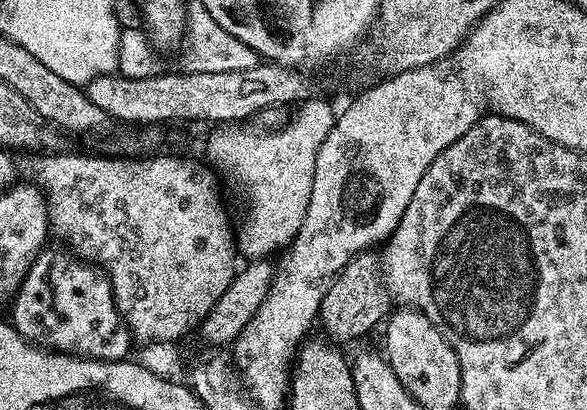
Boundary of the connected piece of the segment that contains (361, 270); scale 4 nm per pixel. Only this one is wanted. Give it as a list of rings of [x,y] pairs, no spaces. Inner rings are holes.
[[[372,251],[359,253],[330,283],[330,291],[320,304],[318,325],[325,329],[327,340],[333,343],[352,341],[355,337],[364,337],[376,324],[389,316],[390,298],[388,288],[384,286],[384,278],[380,272],[380,257]],[[381,320],[381,321],[380,321]],[[380,321],[380,322],[379,322]]]

